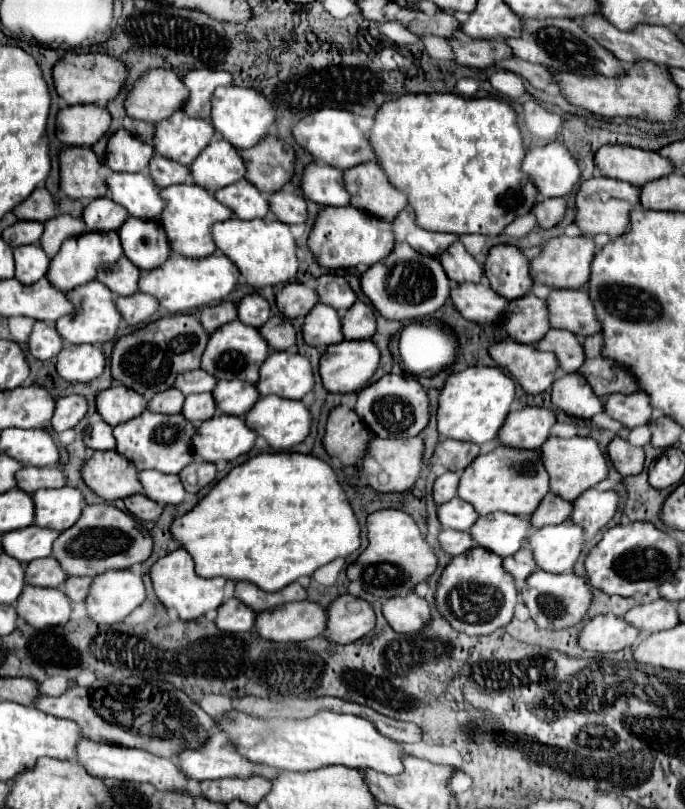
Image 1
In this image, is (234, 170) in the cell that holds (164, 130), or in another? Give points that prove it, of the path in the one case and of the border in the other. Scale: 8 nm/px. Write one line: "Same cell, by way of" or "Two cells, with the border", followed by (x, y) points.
Two cells, with the border (189, 167), (198, 157), (198, 154), (201, 154), (202, 150), (216, 136)

